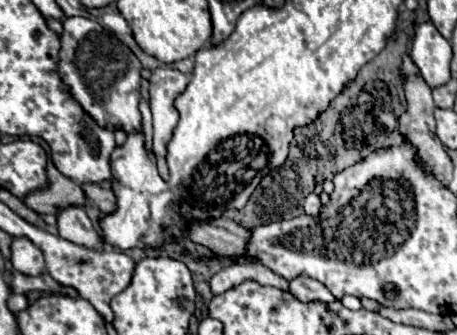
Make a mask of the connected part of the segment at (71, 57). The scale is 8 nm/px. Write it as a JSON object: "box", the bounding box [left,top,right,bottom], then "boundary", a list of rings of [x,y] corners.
{"box":[58,18,142,132],"boundary":[[[66,18],[62,26],[64,34],[60,38],[62,50],[58,68],[64,82],[70,86],[72,96],[100,126],[106,126],[110,130],[114,130],[114,126],[122,126],[126,132],[140,130],[142,116],[138,102],[142,64],[138,62],[138,58],[112,32],[104,30],[90,18]]]}

